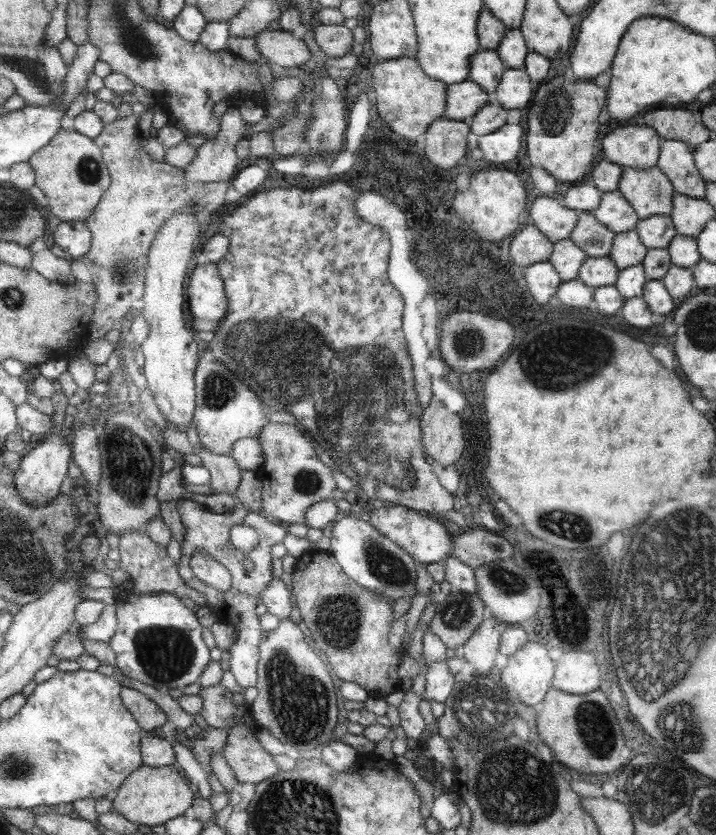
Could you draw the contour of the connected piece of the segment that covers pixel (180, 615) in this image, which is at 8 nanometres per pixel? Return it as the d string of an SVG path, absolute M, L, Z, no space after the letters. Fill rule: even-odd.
M134 586L130 592L120 592L117 603L119 625L117 634L111 638L109 646L115 651L116 666L123 674L162 690L181 689L200 682L201 675L211 662L211 650L204 640L201 622L197 620L195 612L183 604L181 598L171 593L141 594L135 591Z

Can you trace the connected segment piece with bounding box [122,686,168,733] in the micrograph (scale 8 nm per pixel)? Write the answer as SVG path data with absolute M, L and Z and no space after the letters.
M124 686L122 697L146 733L155 730L155 728L161 728L167 722L168 714L141 691Z

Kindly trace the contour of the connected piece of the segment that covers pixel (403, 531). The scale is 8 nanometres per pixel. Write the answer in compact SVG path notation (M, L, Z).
M393 505L392 507L382 507L372 510L369 514L369 522L373 524L385 536L393 542L397 542L403 550L408 551L419 565L429 565L440 561L445 561L453 549L453 536L445 529L445 526L431 518L427 513L415 511L405 506Z

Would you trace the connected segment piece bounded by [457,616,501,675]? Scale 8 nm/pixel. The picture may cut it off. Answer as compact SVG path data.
M495 617L487 618L481 622L479 629L468 639L465 645L461 646L457 653L469 662L475 669L475 674L485 675L493 666L493 658L500 648L499 621Z

